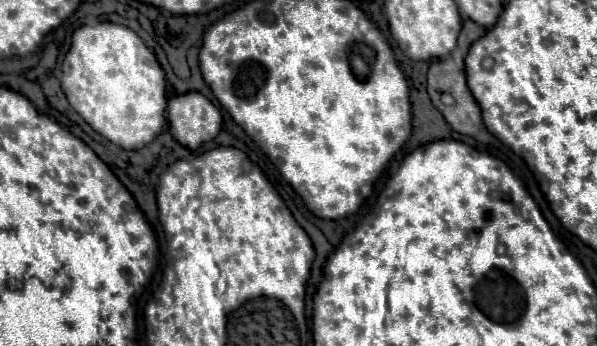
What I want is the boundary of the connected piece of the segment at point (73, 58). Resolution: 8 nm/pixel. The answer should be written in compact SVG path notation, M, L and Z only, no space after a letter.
M99 22L95 26L77 28L73 32L71 48L63 60L61 86L73 110L79 112L99 134L103 134L121 148L143 148L163 130L167 106L165 72L159 66L155 54L143 44L143 40L125 26L113 22Z

